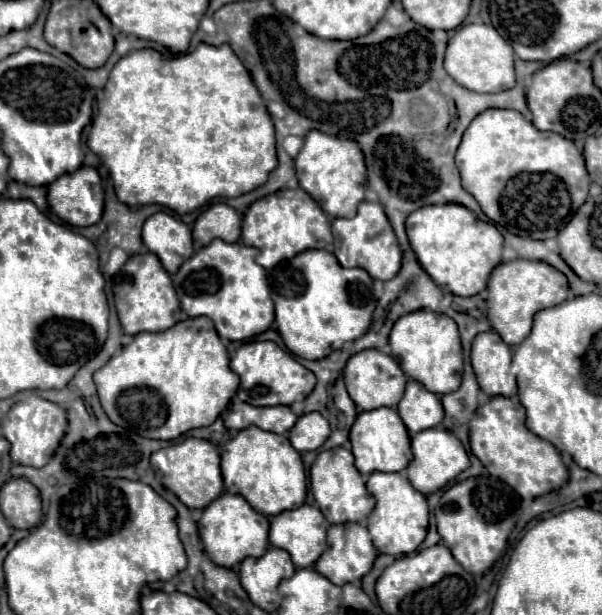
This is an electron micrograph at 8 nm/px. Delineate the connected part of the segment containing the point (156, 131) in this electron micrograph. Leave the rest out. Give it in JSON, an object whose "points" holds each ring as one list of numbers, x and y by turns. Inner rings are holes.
{"points":[[199,44,193,52,189,54,179,54,173,58,163,58,157,50,145,48,145,50,135,50,127,56,123,56,115,68,109,74,109,80,105,84,105,98,99,104,99,112,93,118,91,124,91,132,87,138,87,146,101,158,101,162,107,166,111,178,113,178,113,186,117,192,117,198,127,204,127,206,143,206,143,204,161,204,167,206,169,210,177,212,177,214,187,214,193,212,197,208,201,208,203,204,215,200,215,198,233,198,233,196,241,196,247,194,259,186,263,186,267,182,269,172,277,166,277,156,275,156,275,130,273,130,273,120,263,104,263,98,259,94,259,90,255,88,249,72,245,70,245,66,241,64,241,60,233,54,229,44,223,46,209,46,209,44]]}

